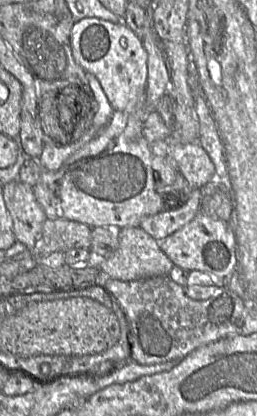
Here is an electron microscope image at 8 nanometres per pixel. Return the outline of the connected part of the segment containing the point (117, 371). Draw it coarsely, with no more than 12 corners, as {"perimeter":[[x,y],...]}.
{"perimeter":[[132,360],[95,380],[94,393],[112,384],[168,371],[181,360],[141,365]]}

